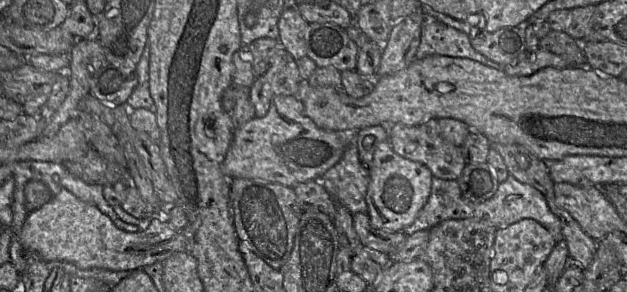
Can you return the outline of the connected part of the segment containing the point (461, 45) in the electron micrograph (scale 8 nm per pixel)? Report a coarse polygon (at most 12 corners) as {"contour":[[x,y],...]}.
{"contour":[[433,17],[422,25],[415,60],[469,58],[503,70],[476,51],[466,33]]}

